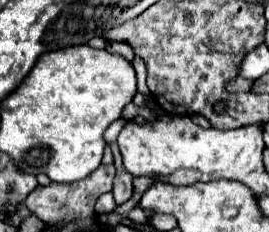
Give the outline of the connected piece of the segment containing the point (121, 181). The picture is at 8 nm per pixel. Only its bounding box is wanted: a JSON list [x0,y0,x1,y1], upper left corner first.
[109,143,133,201]

